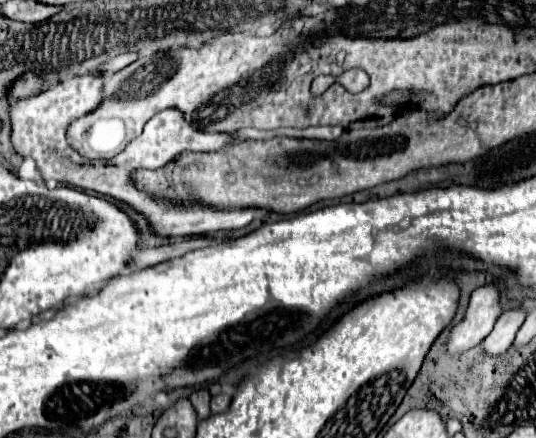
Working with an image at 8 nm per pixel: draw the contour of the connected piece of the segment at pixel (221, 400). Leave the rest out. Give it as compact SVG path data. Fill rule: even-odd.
M224 393L212 397L212 401L210 401L210 409L212 409L212 413L224 413L224 411L228 409L228 405L230 405L230 397L224 395Z

